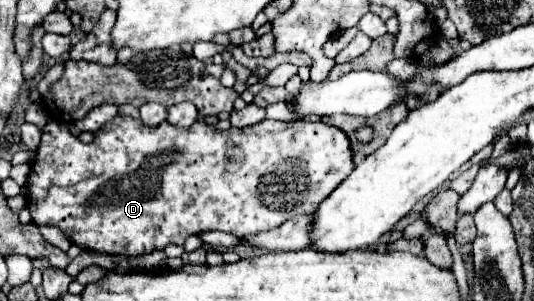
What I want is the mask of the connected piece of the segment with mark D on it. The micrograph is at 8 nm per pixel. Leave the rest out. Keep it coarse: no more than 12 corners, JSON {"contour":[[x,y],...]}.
{"contour":[[322,120],[48,122],[36,226],[138,256],[272,230],[354,170]]}

